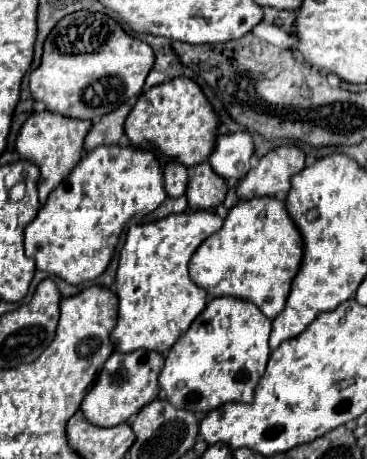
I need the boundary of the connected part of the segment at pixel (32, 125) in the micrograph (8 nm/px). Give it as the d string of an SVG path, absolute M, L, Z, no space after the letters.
M34 113L26 119L26 123L22 125L18 139L16 139L16 151L20 155L20 159L28 159L34 165L40 167L40 203L44 203L50 195L50 191L76 167L76 163L82 157L82 143L84 143L84 135L88 133L90 123L82 121L82 119L68 119L56 113Z

